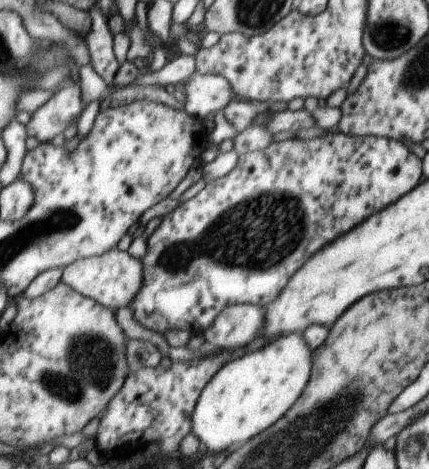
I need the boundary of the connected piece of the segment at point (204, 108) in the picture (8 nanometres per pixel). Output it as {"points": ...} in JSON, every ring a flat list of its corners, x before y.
{"points":[[198,72,186,79,178,95,185,102,184,110,203,119,208,113,222,111,236,99,229,80,221,75,204,75]]}

